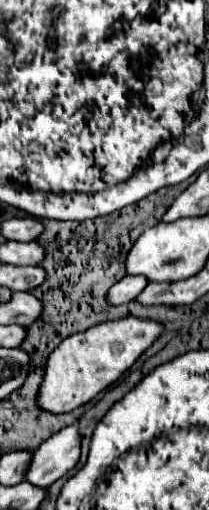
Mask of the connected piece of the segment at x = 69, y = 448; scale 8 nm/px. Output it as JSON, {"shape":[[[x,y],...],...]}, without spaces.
{"shape":[[[67,426],[47,438],[37,450],[27,470],[27,480],[35,486],[47,488],[77,466],[81,458],[79,426]]]}

